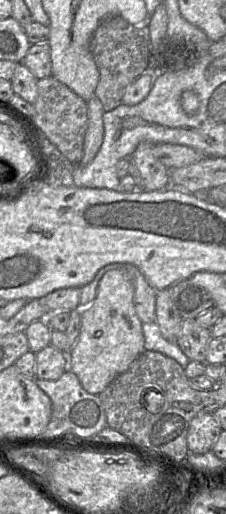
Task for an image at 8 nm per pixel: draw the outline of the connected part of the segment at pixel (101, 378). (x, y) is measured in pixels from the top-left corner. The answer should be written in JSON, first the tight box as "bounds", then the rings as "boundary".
{"bounds":[68,269,145,394],"boundary":[[[112,269],[101,278],[95,300],[89,306],[81,309],[80,334],[75,346],[68,354],[68,369],[78,377],[82,387],[90,394],[100,394],[117,376],[125,372],[145,350],[143,322],[136,313],[133,297],[134,283],[131,277],[123,270]]]}

